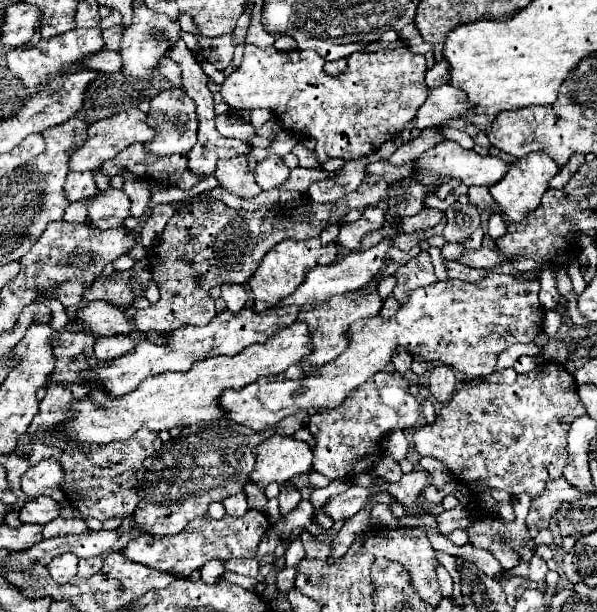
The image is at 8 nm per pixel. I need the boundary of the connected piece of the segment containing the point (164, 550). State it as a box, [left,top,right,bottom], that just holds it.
[123,510,269,578]

